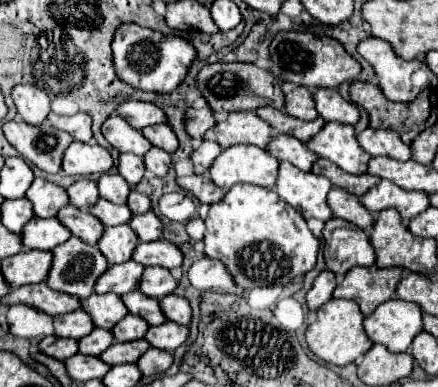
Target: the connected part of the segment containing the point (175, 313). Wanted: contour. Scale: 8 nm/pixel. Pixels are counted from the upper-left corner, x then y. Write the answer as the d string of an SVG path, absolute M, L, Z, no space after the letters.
M169 294L161 300L161 310L167 316L167 320L173 320L177 324L189 324L191 322L191 304L187 298Z

